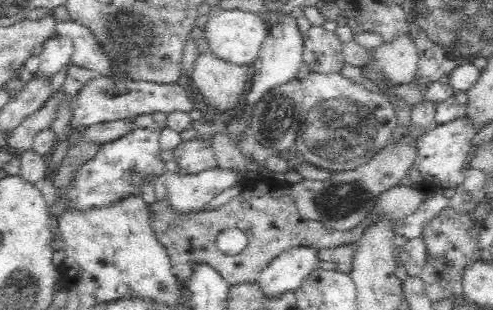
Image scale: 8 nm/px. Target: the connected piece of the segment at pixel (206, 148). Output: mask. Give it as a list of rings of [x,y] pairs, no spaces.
[[[200,136],[191,140],[183,140],[174,150],[174,155],[174,161],[180,167],[177,174],[197,174],[219,166],[212,140]]]

